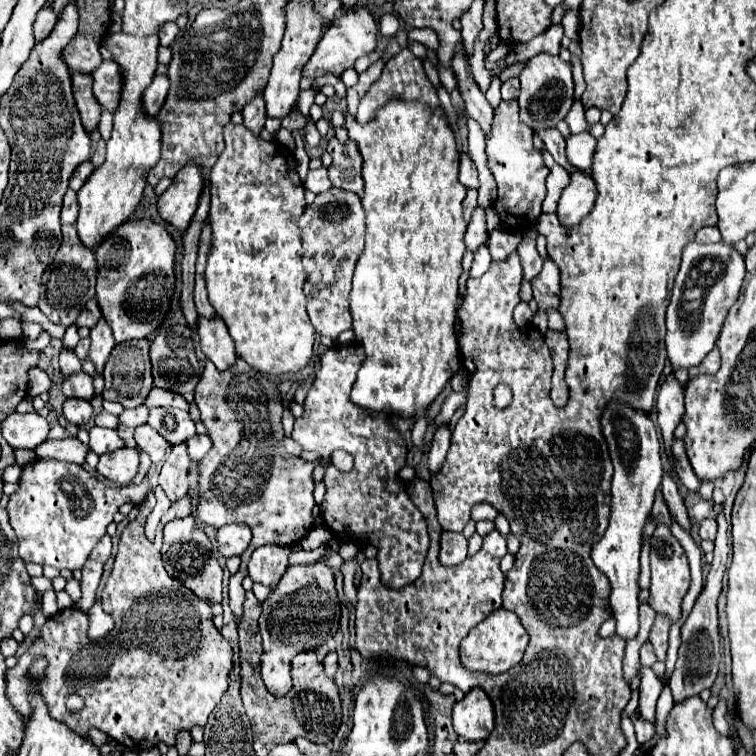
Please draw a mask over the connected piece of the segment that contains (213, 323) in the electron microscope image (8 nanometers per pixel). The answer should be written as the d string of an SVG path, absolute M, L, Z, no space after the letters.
M215 315L215 319L203 319L199 317L199 345L201 351L205 353L205 357L209 361L215 363L217 369L229 369L237 355L235 355L235 347L233 347L233 339L225 327L225 323Z

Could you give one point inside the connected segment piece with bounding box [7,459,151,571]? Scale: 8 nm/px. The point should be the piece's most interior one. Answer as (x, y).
(59, 512)

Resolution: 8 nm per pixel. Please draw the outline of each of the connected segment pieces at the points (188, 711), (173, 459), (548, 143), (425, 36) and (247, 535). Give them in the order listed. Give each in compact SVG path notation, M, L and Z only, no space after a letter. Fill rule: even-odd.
M149 493L143 505L139 507L137 515L141 517L129 521L129 525L123 529L113 571L101 595L103 609L115 619L111 635L99 641L91 641L87 635L89 615L83 613L81 609L69 607L47 619L47 623L41 627L41 635L33 641L27 653L19 657L15 667L7 669L5 675L7 699L19 715L25 717L31 711L27 701L27 691L29 691L27 669L35 657L47 657L49 667L45 673L45 681L41 685L41 693L47 701L49 713L53 715L53 719L67 723L73 731L81 735L87 735L91 727L97 727L117 743L125 745L129 751L145 751L155 747L159 741L173 745L179 729L191 729L193 725L207 723L209 713L215 709L215 705L221 701L223 693L227 691L229 673L233 669L233 647L231 641L225 639L213 625L211 605L191 595L187 587L183 587L179 581L167 575L161 561L161 545L163 545L161 527L157 531L157 541L155 543L147 541L143 527L153 507L155 507L155 495ZM125 635L129 635L129 643L125 643L123 639ZM69 693L77 693L85 699L85 707L75 715L69 713L63 705L63 699Z
M175 445L171 455L165 459L161 473L159 473L159 485L165 491L165 495L175 501L179 497L183 497L189 489L187 483L187 469L189 469L191 459L187 457L185 445Z
M547 129L543 133L537 133L543 143L545 143L545 149L553 155L553 159L563 167L567 169L569 173L575 173L577 167L571 167L571 163L567 163L567 155L565 153L566 139L557 131L557 129Z
M411 29L409 35L407 35L407 39L409 41L417 41L417 43L421 43L421 45L431 47L431 49L437 51L437 35L431 29Z
M231 523L217 531L217 545L225 559L241 555L249 547L249 541L251 541L251 529L247 525Z

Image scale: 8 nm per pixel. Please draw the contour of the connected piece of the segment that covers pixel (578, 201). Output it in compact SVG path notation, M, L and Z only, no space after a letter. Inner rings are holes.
M585 173L571 175L571 183L563 189L557 203L557 217L565 229L581 223L581 219L591 211L595 203L595 183Z

